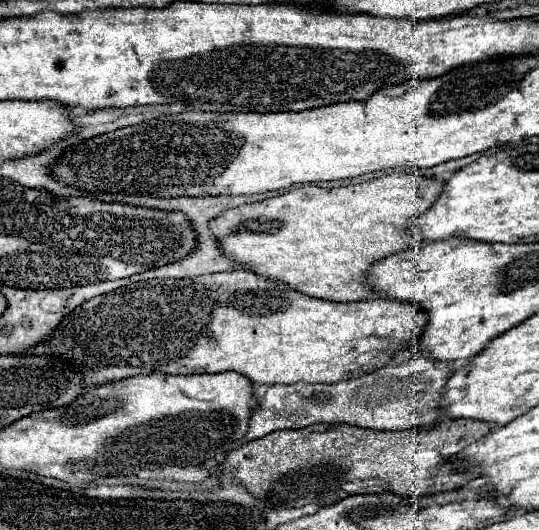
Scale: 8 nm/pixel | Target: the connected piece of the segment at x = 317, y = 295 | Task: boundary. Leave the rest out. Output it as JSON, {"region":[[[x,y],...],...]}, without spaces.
{"region":[[[392,173],[358,185],[330,189],[304,185],[278,197],[226,209],[222,215],[214,217],[208,229],[214,233],[214,239],[218,241],[226,259],[242,265],[258,277],[278,281],[314,299],[346,303],[372,295],[370,287],[362,285],[362,275],[368,271],[370,263],[396,251],[422,245],[422,237],[410,235],[406,227],[410,225],[410,219],[416,219],[418,213],[426,211],[434,203],[438,191],[442,191],[442,183],[420,173]]]}

